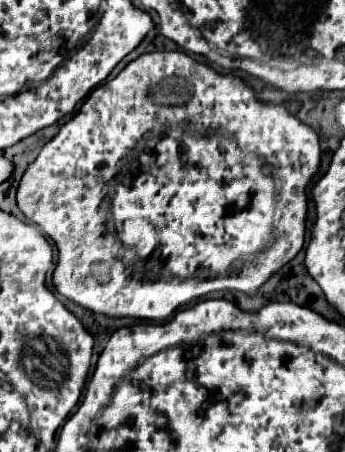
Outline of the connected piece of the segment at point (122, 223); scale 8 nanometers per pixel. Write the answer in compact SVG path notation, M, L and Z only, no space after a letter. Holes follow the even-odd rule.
M147 53L131 61L113 81L107 81L99 85L81 105L79 113L71 117L39 153L35 163L25 171L19 189L17 189L17 205L23 211L23 215L39 225L57 245L59 259L53 273L55 289L65 295L67 299L83 305L85 309L91 309L93 313L103 313L109 317L137 317L137 319L151 319L151 321L163 321L181 305L187 305L203 297L211 291L221 289L237 289L245 293L257 291L273 273L277 273L283 265L287 265L303 247L303 235L305 235L305 215L307 215L307 189L312 184L319 171L319 137L309 127L303 125L297 117L289 115L283 105L267 105L255 99L253 89L243 83L239 77L233 75L219 75L211 67L197 63L187 53ZM161 85L173 85L175 103L181 105L153 105L151 103L151 87L157 89L157 97L161 91Z

